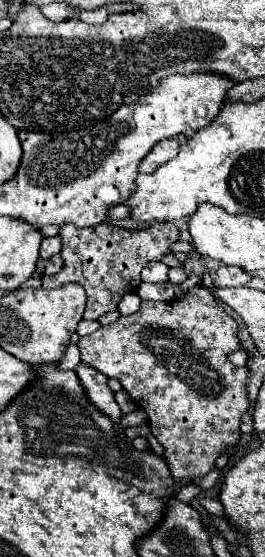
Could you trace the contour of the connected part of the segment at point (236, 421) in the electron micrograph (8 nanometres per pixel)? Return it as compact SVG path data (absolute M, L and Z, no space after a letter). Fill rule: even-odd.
M203 285L190 289L183 298L171 302L143 300L141 308L131 316L121 316L113 324L79 338L81 362L107 378L117 378L123 390L131 396L137 408L147 412L151 434L165 448L165 462L175 484L185 478L197 478L209 473L217 456L229 446L239 442L241 416L249 408L249 370L235 366L227 356L243 350L237 322L217 304L210 290Z

